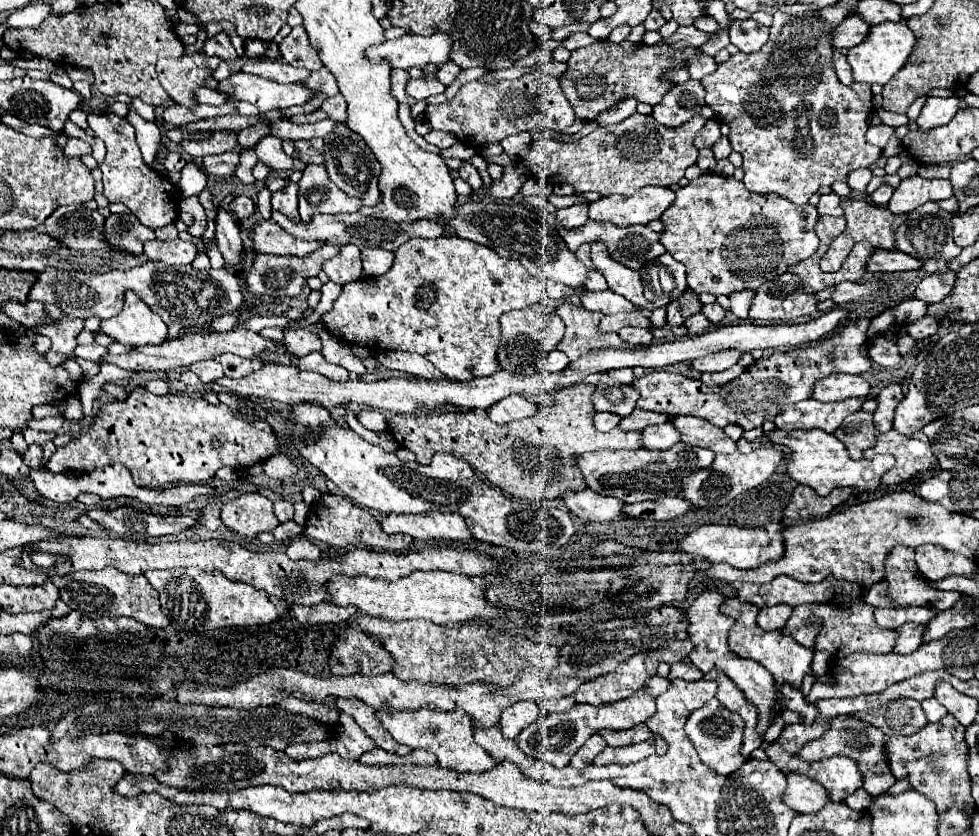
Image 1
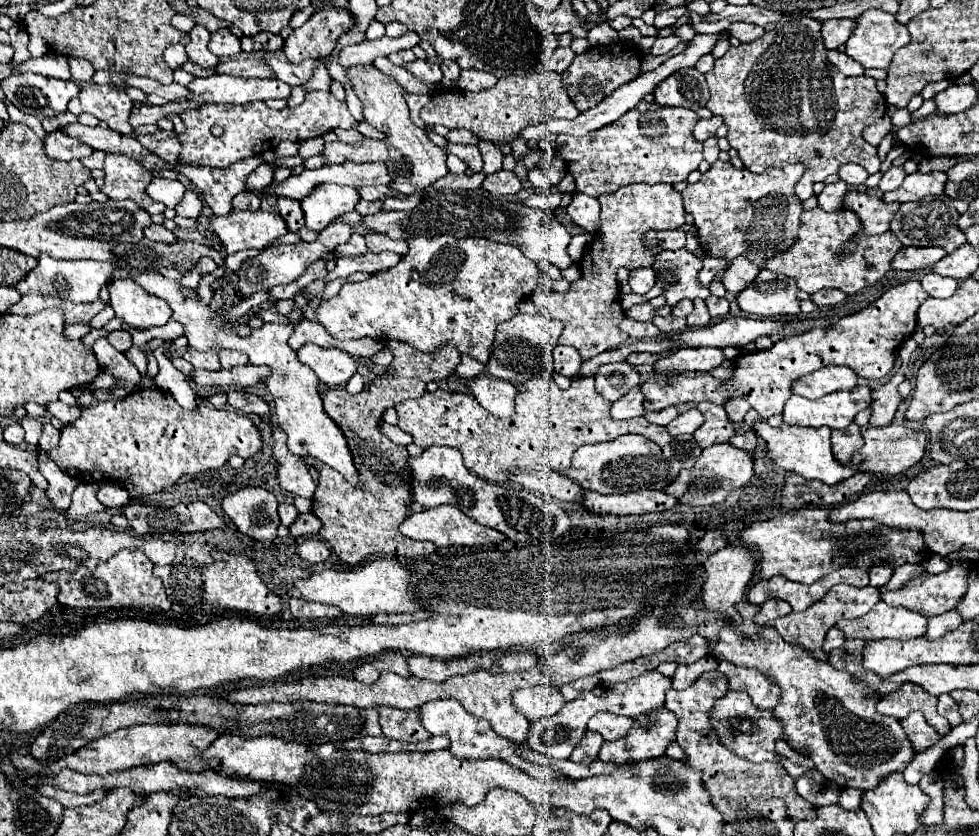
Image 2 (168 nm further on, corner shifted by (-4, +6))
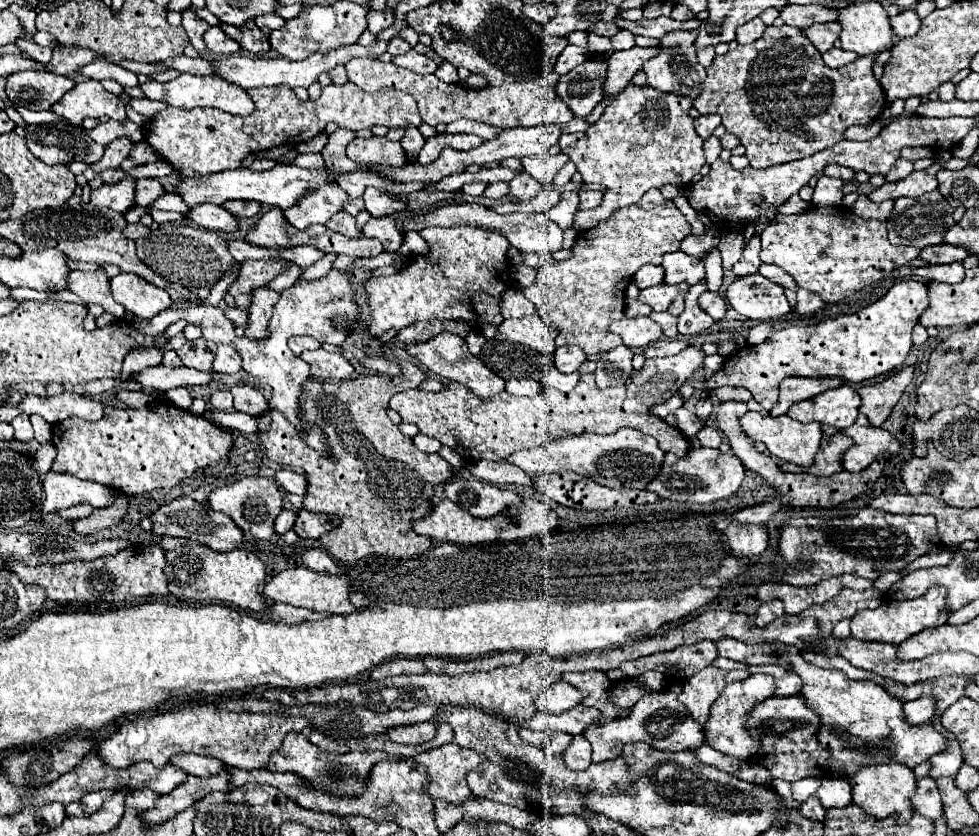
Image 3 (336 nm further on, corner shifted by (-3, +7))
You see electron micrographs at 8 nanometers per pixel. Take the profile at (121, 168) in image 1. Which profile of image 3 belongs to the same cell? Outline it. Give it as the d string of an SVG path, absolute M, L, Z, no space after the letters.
M124 178L118 184L104 184L96 190L92 190L90 204L98 208L110 208L118 212L126 212L134 206L134 178Z

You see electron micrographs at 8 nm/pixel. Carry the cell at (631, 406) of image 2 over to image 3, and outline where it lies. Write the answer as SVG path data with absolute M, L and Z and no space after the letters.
M688 346L676 356L670 358L652 358L646 360L640 372L634 372L630 376L630 382L626 384L626 400L624 400L624 412L634 412L634 414L644 414L650 410L650 406L656 406L668 398L672 398L690 376L692 372L702 364L704 354L698 346Z

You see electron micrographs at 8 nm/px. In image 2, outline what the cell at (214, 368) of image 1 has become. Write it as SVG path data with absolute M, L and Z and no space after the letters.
M187 349L183 353L183 357L195 367L195 369L221 369L219 357L215 351L195 351L195 349Z

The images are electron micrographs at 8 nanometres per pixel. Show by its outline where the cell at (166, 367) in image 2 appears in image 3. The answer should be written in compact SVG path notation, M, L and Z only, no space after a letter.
M206 410L206 412L204 412L204 416L208 418L208 414L214 414L220 422L224 422L224 426L232 426L232 428L236 428L236 430L244 432L244 434L254 434L254 432L256 432L256 422L254 422L256 418L246 416L246 414L242 414L242 412L236 412L236 410L232 410L232 412Z

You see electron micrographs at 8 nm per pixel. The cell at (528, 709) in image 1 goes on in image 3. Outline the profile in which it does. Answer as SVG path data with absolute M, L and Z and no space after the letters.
M558 680L536 696L536 710L548 710L552 714L560 714L560 712L580 704L586 696L588 694L584 690L578 690L570 684L566 684L564 680Z

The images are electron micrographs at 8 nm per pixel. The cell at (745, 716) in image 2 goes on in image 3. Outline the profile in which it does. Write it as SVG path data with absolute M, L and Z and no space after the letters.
M774 696L758 704L748 716L748 730L762 742L758 750L756 764L762 764L770 770L772 778L782 778L788 782L796 782L808 776L826 776L830 752L820 746L816 734L820 730L820 718L806 706L806 700L796 696Z

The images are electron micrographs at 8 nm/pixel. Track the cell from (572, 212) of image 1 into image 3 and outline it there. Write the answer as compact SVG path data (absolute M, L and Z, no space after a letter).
M580 190L580 210L598 208L600 202L602 202L602 192L594 192L594 190Z

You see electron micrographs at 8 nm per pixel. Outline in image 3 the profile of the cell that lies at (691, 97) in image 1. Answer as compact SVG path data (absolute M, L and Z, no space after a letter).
M674 30L670 34L664 34L660 38L658 48L660 54L650 58L644 64L644 72L648 76L648 84L660 92L674 92L674 94L684 94L688 98L698 98L704 78L706 78L706 70L704 66L698 62L696 58L696 50L694 50L694 42L696 42L698 32L696 30Z

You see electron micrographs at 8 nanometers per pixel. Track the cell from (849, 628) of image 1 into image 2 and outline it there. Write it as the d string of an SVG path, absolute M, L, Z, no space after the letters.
M879 601L867 615L839 621L837 627L845 633L845 639L915 639L923 637L927 617L909 611L905 607L889 607L885 601Z

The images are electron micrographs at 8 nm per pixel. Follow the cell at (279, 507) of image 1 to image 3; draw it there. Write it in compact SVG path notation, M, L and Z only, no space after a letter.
M282 510L276 518L276 530L274 532L284 534L294 526L294 522L296 522L296 512L294 510Z

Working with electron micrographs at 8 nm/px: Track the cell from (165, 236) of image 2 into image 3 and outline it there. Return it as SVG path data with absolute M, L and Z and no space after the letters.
M128 224L126 230L122 230L122 234L126 234L126 238L132 238L132 240L144 238L144 236L148 236L148 232L150 232L150 228L142 226L142 224Z

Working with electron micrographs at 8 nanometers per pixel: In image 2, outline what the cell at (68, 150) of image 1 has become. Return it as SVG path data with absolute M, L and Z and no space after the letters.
M61 131L49 133L43 141L45 141L45 153L51 159L59 159L59 161L83 159L83 157L89 157L93 153L91 147L87 147L85 143L81 143L77 139L71 139L71 137L63 135Z

